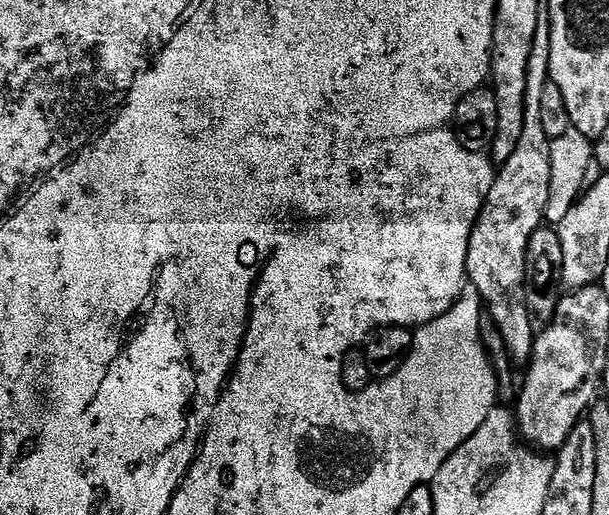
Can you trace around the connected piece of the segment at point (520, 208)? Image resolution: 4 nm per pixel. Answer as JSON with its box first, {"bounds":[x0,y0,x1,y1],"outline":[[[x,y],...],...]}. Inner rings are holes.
{"bounds":[466,23,552,363],"outline":[[[539,23],[536,27],[536,39],[532,43],[532,55],[528,59],[528,89],[524,99],[524,131],[520,131],[520,143],[516,151],[497,170],[492,191],[488,191],[486,202],[470,233],[466,275],[469,284],[482,298],[485,312],[494,320],[506,349],[521,363],[529,361],[533,354],[536,325],[526,310],[526,248],[528,239],[536,230],[543,228],[548,207],[548,191],[552,183],[552,163],[550,162],[551,139],[544,133],[540,123],[540,97],[550,75],[550,26]]]}

